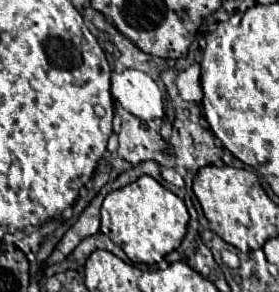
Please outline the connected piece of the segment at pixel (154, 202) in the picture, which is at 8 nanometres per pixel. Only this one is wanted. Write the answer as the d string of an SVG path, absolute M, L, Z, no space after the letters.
M149 175L111 191L102 203L100 213L100 232L111 237L111 241L119 245L133 263L143 265L159 263L167 253L175 251L181 245L189 223L185 203Z

